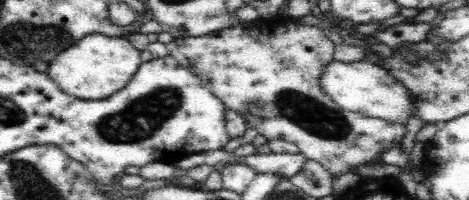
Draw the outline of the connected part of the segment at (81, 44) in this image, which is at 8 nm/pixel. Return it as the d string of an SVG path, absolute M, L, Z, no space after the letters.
M101 33L86 34L68 46L61 53L57 53L48 62L48 77L55 86L69 97L81 100L101 100L116 93L135 74L142 63L140 51L125 37L111 37Z

